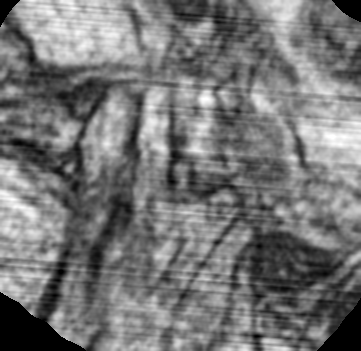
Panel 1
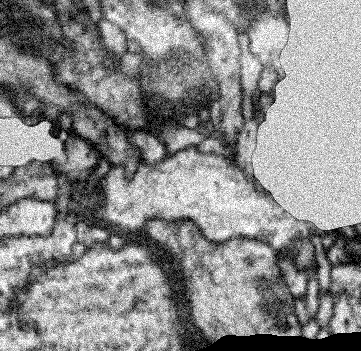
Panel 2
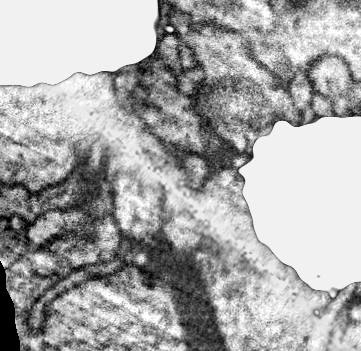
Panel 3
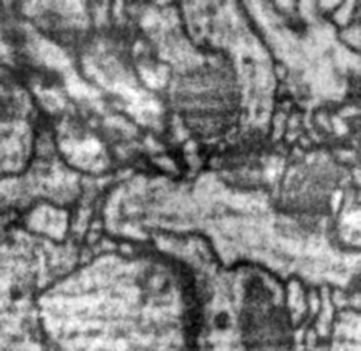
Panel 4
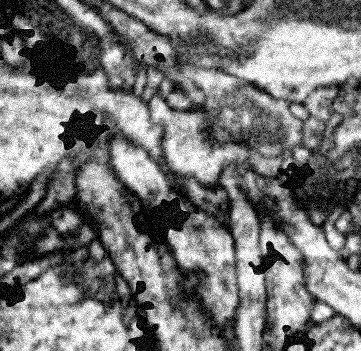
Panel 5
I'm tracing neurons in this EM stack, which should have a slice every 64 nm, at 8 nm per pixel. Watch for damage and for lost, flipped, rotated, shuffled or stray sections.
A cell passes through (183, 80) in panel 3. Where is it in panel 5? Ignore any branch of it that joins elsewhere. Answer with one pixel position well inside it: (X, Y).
(178, 100)

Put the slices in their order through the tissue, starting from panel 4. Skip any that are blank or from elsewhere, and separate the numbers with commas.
4, 2, 3, 1, 5

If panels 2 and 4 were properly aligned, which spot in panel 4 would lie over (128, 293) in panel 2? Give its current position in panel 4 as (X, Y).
(129, 306)

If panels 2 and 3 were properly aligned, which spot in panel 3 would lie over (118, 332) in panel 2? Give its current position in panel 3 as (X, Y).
(147, 350)

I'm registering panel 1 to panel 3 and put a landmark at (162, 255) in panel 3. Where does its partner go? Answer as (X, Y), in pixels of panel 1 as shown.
(96, 188)

